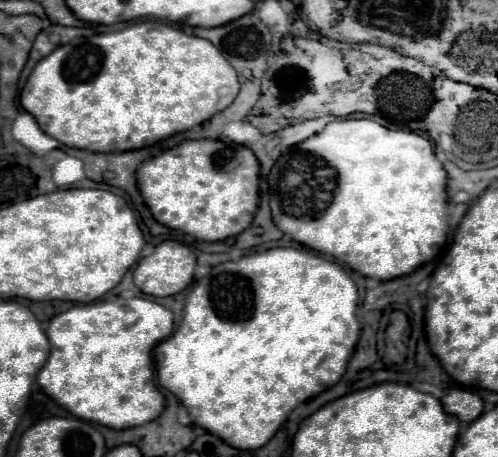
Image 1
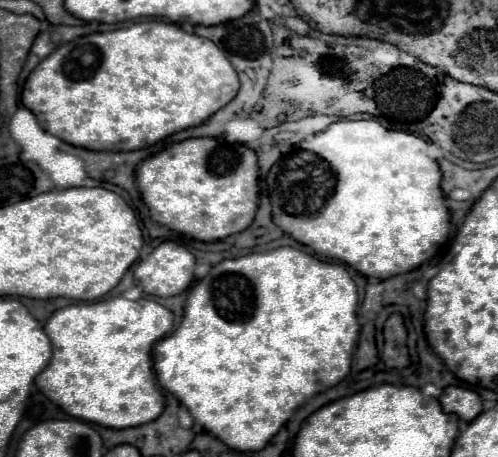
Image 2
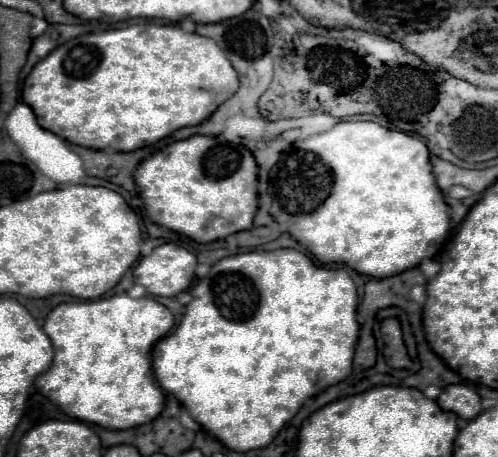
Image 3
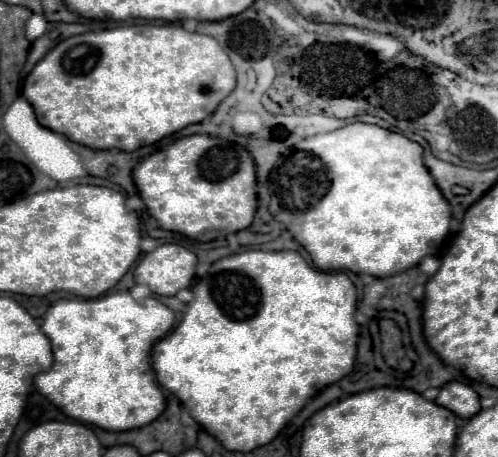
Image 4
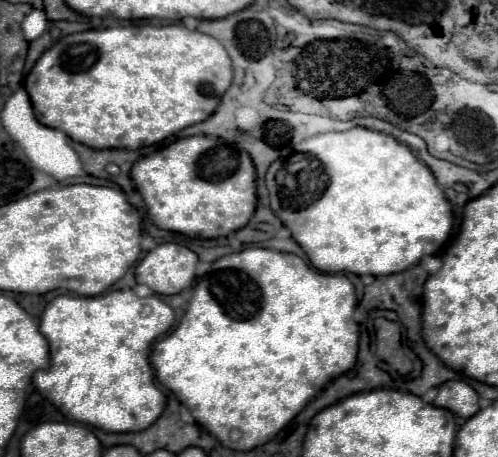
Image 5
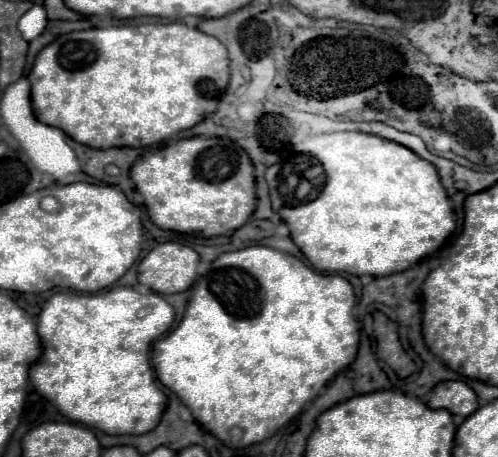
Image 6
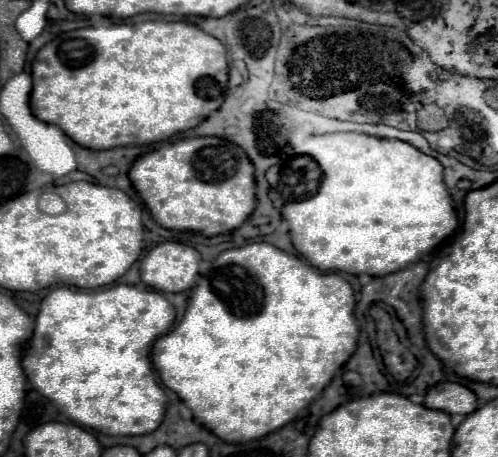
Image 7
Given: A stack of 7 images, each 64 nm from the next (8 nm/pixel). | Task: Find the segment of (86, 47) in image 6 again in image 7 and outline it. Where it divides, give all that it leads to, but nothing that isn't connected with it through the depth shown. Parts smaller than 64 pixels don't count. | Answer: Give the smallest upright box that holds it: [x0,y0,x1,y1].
[32,20,228,150]

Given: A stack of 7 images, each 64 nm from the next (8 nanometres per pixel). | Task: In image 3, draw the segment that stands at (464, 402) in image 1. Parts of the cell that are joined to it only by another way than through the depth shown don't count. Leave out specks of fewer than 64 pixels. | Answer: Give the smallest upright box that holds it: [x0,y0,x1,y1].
[438,384,482,420]

